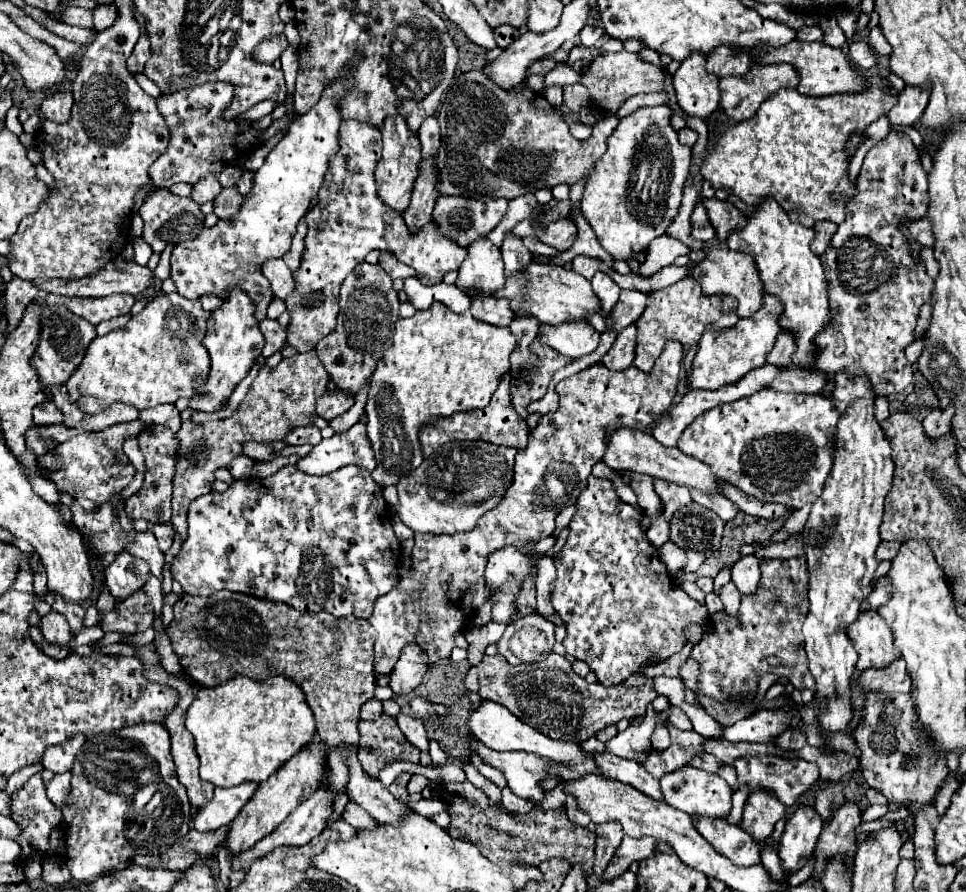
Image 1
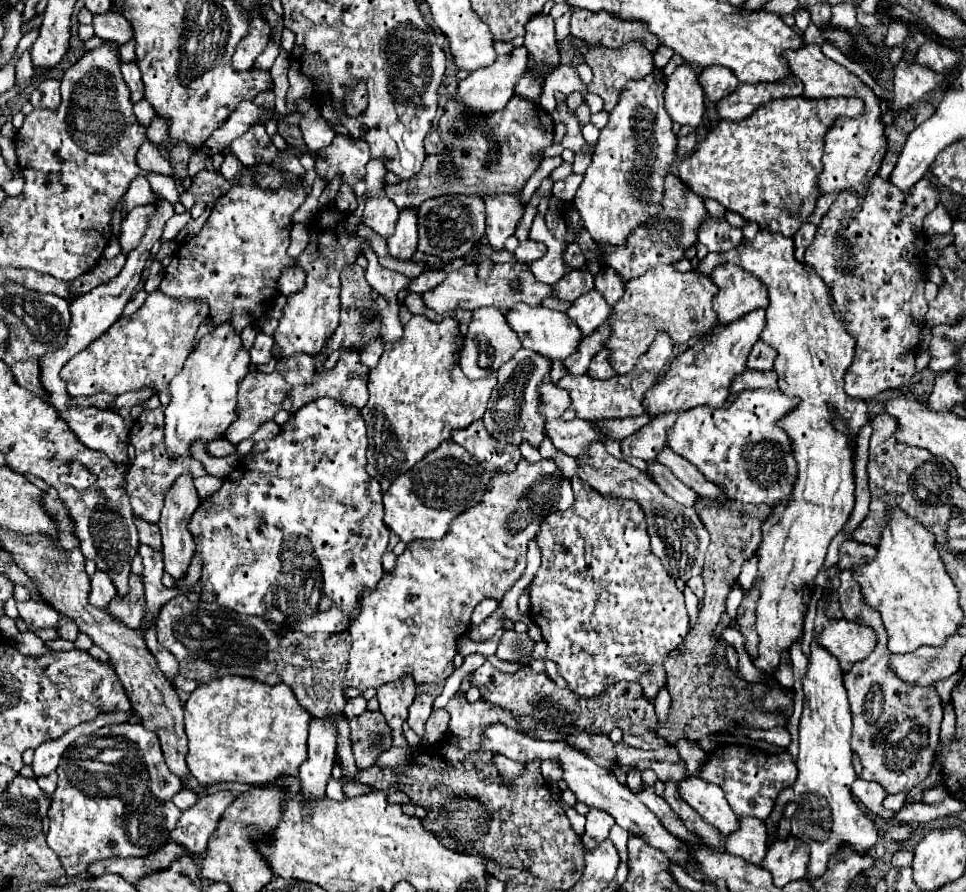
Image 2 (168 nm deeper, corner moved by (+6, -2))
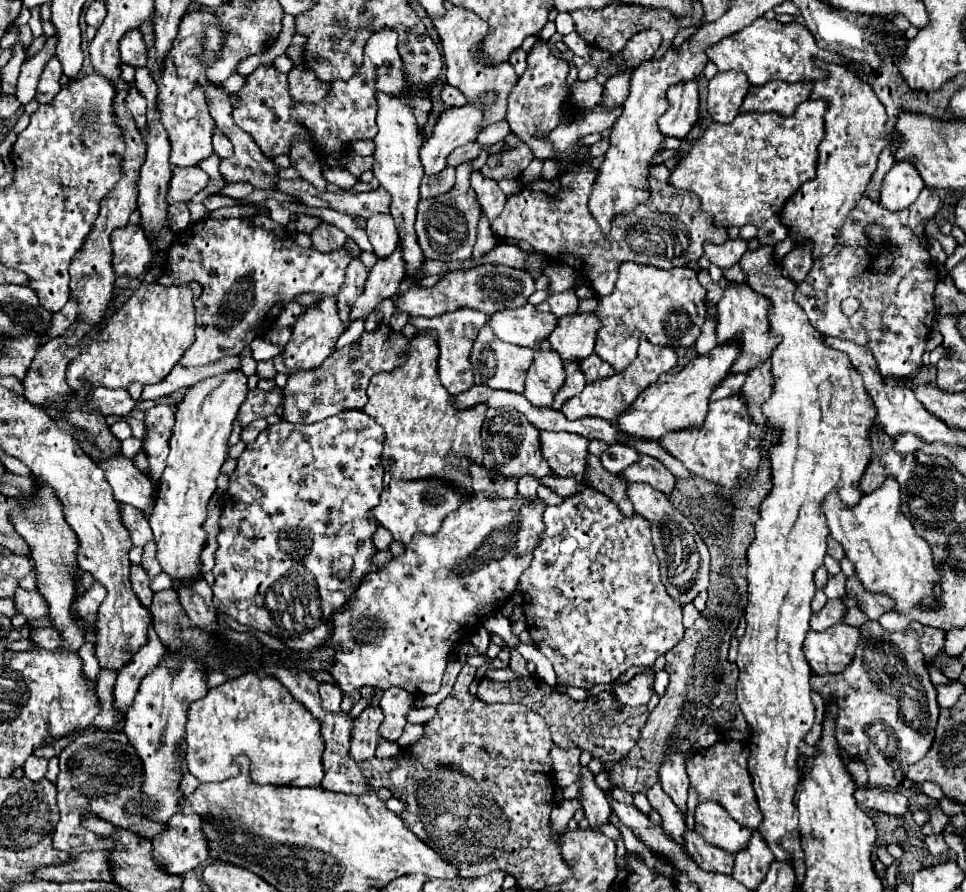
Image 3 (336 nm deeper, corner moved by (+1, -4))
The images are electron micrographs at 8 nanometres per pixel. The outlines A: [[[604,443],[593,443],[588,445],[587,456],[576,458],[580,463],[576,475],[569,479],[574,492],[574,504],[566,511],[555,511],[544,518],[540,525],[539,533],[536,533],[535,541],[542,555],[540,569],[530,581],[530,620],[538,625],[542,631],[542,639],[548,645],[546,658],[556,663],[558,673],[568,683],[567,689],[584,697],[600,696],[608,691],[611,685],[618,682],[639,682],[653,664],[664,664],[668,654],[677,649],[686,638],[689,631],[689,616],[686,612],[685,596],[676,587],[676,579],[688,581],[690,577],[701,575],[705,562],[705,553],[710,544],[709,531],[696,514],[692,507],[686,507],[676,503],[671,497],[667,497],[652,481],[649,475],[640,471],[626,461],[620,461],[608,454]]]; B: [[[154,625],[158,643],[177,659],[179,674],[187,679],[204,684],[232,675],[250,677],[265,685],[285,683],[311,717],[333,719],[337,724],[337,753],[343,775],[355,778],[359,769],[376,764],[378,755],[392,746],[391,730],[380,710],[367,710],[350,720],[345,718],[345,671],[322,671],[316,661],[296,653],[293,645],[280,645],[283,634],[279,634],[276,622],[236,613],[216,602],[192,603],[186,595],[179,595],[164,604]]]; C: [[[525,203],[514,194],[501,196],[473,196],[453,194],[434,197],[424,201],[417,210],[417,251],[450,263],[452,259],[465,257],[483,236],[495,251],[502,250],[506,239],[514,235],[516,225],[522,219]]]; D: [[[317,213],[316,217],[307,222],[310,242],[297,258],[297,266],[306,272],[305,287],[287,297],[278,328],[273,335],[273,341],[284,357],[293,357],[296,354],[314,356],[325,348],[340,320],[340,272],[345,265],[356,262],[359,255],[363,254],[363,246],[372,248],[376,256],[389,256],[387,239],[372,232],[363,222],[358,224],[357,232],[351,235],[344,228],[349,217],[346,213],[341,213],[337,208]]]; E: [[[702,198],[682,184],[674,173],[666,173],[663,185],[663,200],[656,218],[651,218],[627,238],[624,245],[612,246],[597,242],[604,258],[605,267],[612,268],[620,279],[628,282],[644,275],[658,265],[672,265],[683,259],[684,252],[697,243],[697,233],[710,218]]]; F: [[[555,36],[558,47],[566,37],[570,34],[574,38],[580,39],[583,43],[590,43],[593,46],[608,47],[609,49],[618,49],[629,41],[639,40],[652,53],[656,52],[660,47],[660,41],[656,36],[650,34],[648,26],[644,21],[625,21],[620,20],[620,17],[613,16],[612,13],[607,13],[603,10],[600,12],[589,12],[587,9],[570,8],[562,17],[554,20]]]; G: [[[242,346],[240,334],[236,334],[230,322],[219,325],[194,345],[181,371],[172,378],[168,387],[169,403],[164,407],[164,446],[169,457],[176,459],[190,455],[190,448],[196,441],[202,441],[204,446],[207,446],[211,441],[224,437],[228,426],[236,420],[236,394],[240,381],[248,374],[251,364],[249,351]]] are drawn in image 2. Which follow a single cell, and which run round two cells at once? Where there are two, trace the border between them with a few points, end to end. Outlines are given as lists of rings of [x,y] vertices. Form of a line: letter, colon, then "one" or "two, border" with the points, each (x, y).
A: two, border (575, 476), (602, 494), (631, 499), (641, 509), (651, 552), (674, 580)
B: two, border (349, 720), (351, 750), (355, 767), (358, 770)
C: two, border (483, 198), (484, 217), (485, 235)
D: one
E: one
F: two, border (574, 8), (569, 18), (568, 29), (571, 33)
G: one

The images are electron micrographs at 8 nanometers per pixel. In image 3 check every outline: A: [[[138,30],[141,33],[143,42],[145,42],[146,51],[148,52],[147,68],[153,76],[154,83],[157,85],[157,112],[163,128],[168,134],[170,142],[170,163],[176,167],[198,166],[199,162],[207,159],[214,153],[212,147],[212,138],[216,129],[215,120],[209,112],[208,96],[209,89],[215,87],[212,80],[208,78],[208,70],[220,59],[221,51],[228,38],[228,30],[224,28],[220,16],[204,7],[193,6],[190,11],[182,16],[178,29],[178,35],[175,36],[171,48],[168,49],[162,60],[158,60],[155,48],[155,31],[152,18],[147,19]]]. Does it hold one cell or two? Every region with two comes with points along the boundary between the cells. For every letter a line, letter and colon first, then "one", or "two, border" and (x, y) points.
A: one

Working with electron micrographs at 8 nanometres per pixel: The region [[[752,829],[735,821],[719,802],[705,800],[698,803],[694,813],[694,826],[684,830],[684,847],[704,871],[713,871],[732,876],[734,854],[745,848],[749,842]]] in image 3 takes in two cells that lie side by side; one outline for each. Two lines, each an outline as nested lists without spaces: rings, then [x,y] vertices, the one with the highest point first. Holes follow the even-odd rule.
[[[712,800],[698,803],[693,828],[705,842],[732,854],[745,848],[752,835],[752,829],[735,821],[719,802]]]
[[[693,827],[685,828],[683,839],[686,851],[701,869],[732,876],[734,854],[705,842]]]

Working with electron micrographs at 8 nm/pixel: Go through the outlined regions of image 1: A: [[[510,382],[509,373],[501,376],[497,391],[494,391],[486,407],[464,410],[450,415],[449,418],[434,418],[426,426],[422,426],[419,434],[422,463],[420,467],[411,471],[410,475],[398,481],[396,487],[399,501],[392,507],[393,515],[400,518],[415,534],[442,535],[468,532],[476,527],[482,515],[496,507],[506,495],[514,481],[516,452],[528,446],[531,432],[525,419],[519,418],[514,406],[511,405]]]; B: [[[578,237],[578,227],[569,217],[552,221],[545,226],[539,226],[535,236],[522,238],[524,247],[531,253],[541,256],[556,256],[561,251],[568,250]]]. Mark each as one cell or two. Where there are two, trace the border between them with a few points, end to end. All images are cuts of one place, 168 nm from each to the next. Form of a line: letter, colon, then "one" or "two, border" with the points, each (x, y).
A: two, border (517, 449), (479, 439), (455, 439), (441, 444), (434, 451), (423, 457)
B: two, border (535, 236), (548, 245), (560, 251)

